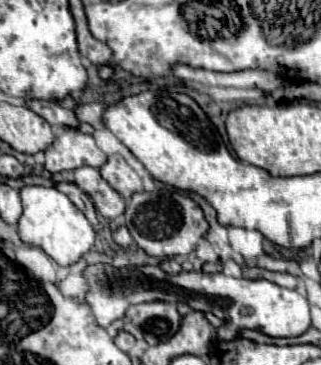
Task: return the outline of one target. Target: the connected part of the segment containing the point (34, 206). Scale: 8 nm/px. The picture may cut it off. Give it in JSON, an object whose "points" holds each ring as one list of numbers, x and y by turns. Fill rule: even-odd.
{"points":[[24,185,20,189,20,197,24,213,18,221,18,233,26,245,42,249,62,267,76,263,84,253,90,251,90,247,96,241,96,231,92,223,86,219,86,215,82,215,82,211,76,209,64,193,60,193,54,187]]}

